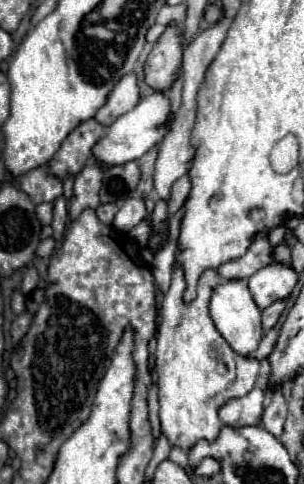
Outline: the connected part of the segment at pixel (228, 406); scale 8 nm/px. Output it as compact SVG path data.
M255 386L249 394L227 400L219 408L219 418L229 426L255 426L261 420L263 402L265 402L265 394Z

